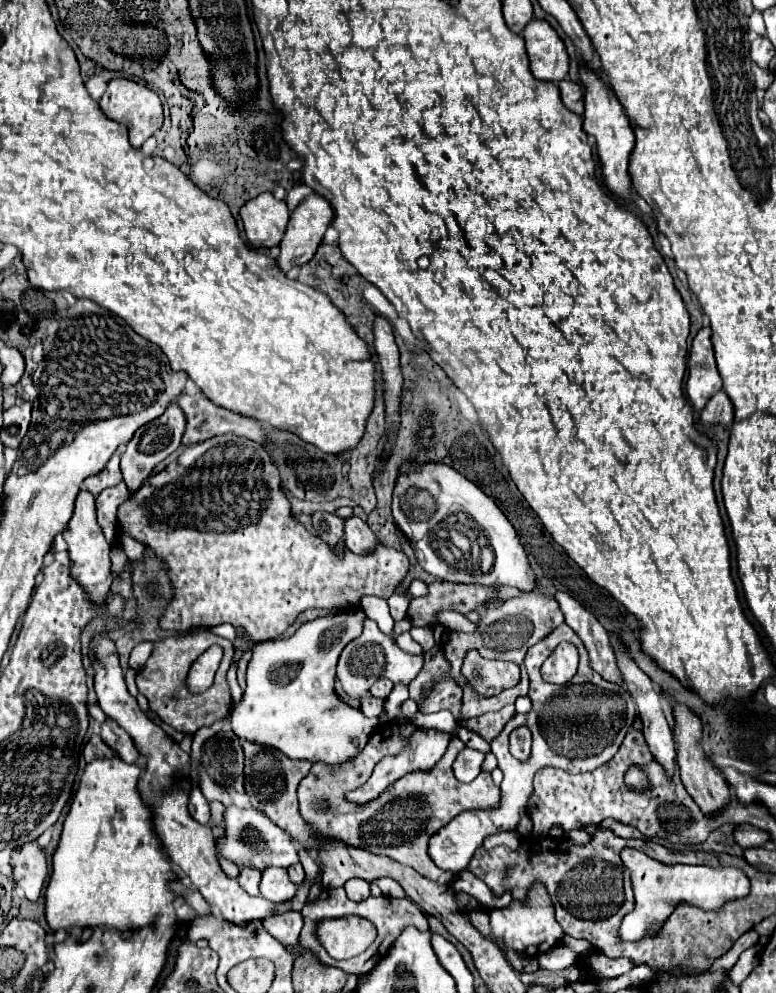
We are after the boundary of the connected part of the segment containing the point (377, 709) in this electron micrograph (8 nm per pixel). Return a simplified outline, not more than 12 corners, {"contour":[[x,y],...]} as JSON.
{"contour":[[363,699],[361,711],[367,717],[383,713],[383,699]]}

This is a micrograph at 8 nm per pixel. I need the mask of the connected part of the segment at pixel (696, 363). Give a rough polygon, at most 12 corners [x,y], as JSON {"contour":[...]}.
{"contour":[[703,327],[689,353],[687,395],[701,411],[721,389],[711,329]]}

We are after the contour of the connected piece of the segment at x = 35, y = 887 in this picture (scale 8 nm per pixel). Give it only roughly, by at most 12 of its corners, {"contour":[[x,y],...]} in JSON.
{"contour":[[37,843],[13,853],[13,875],[25,897],[39,899],[47,879]]}

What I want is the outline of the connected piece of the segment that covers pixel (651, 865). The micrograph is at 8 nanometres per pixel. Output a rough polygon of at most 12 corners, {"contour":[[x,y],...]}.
{"contour":[[623,849],[635,909],[621,939],[655,933],[677,903],[719,909],[749,893],[739,869],[661,865]]}

